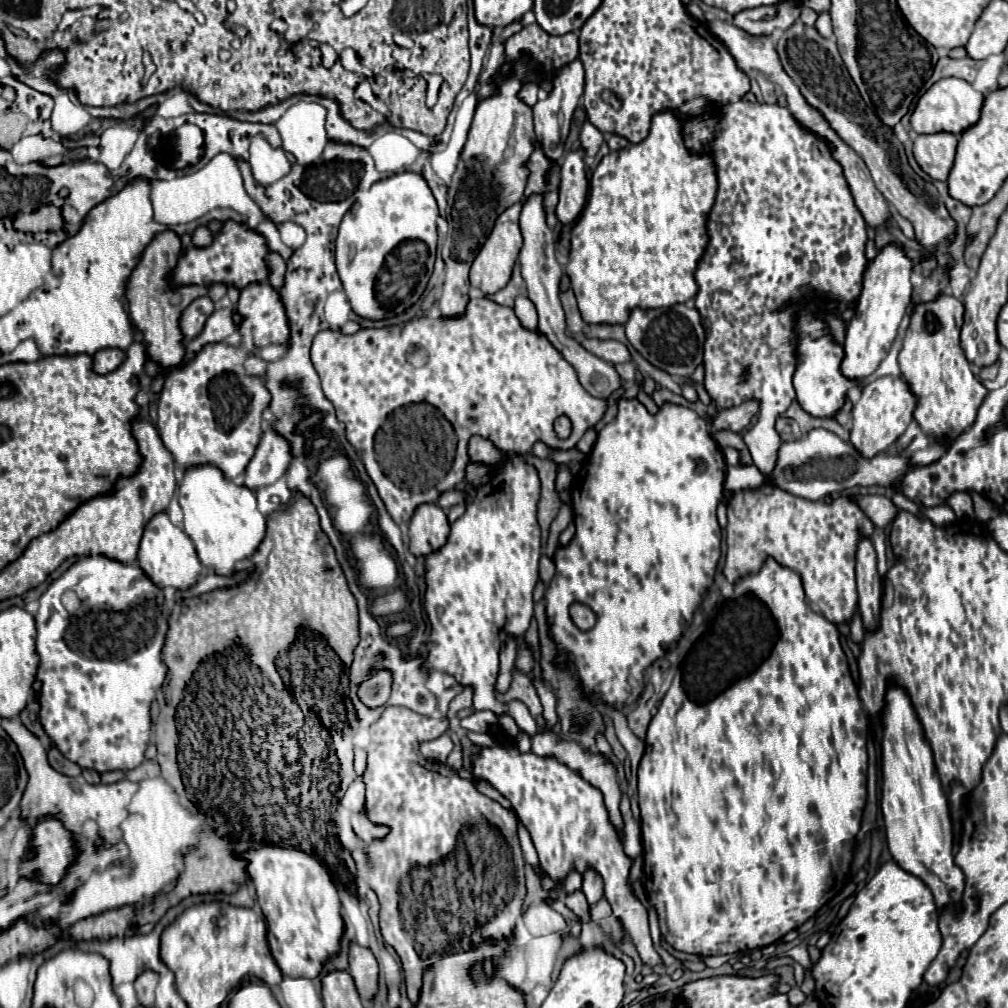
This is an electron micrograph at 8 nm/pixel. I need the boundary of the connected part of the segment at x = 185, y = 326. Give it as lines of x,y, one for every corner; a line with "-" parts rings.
205,295
195,299
187,309
185,309
180,317
180,329
183,333
183,343
191,341
193,337
199,335
199,331
205,325
207,315
213,313
213,301

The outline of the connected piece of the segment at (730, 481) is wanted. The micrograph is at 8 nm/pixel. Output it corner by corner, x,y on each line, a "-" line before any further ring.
727,467
727,477
725,477
725,489
735,493
741,489
755,489
759,485
767,483
767,479
763,477
763,473
755,467

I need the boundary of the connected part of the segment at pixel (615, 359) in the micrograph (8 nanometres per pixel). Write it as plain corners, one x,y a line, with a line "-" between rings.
585,339
583,347
597,357
609,361
609,363
625,363
631,361
629,349
619,341
599,341
599,339

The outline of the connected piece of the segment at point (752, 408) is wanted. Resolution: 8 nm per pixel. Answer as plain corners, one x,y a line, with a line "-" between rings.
749,399
749,401
743,401
739,407
731,407
731,409
723,409
719,411
715,417
713,417
713,431
719,431
719,429
729,429
729,431
735,431
735,433
741,433
751,417
757,415
757,401

